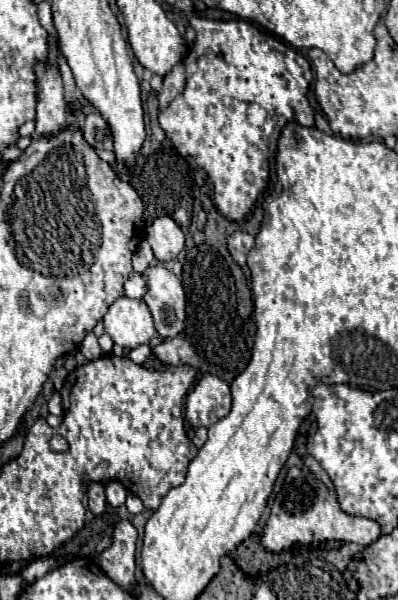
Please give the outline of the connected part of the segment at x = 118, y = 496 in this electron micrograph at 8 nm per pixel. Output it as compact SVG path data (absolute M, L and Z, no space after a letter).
M111 481L105 485L105 493L107 493L107 503L111 507L119 507L119 505L125 505L125 497L127 497L127 491L121 483L117 481Z

